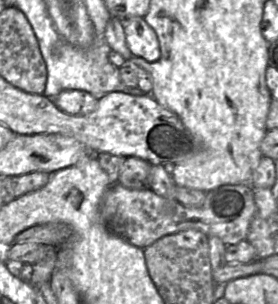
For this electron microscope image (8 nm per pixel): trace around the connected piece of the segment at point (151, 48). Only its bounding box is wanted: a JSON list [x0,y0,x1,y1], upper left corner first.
[122,17,161,62]

